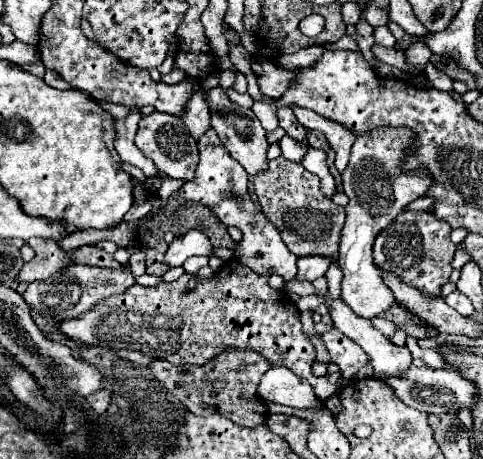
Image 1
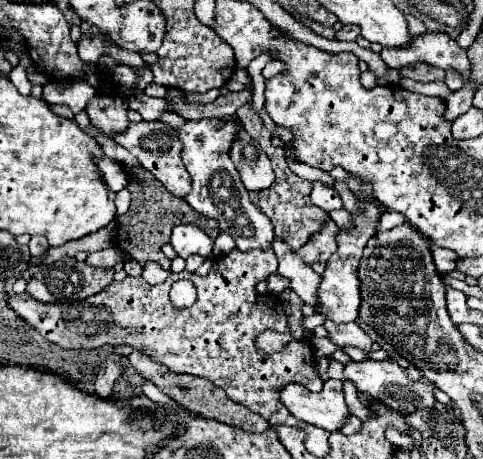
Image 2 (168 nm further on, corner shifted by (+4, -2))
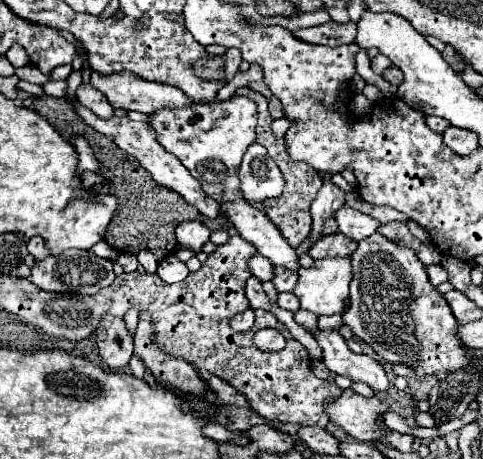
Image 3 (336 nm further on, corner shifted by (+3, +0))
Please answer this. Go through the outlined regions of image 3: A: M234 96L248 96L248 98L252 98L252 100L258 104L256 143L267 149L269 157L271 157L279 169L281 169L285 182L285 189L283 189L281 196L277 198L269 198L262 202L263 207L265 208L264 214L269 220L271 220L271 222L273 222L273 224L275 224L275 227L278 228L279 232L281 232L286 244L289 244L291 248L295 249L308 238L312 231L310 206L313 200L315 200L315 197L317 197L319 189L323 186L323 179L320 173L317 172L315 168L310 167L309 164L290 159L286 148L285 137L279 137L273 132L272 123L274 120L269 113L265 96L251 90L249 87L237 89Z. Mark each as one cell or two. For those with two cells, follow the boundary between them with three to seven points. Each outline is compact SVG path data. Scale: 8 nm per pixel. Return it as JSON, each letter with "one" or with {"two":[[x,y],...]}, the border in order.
{"A":"one"}

